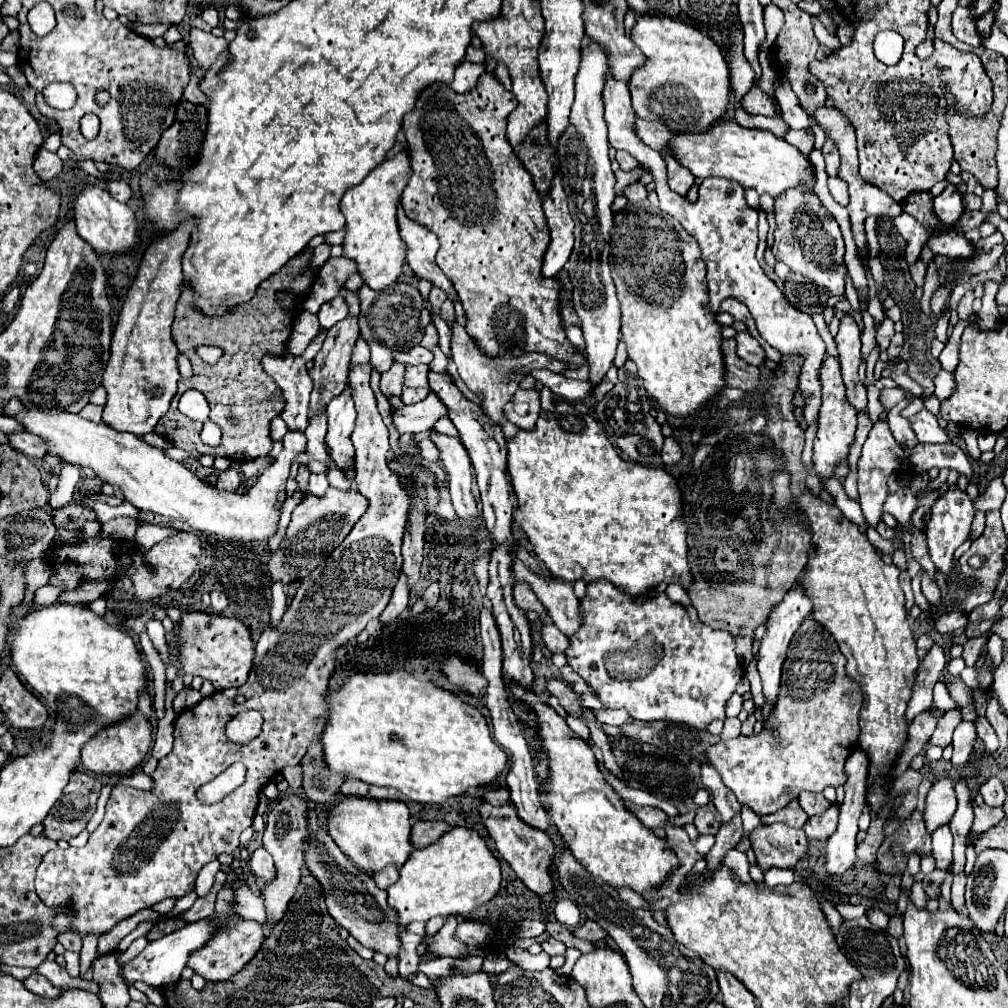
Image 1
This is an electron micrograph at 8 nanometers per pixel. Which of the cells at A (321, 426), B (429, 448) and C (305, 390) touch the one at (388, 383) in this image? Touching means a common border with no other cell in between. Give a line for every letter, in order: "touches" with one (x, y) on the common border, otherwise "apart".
A: apart
B: apart
C: apart

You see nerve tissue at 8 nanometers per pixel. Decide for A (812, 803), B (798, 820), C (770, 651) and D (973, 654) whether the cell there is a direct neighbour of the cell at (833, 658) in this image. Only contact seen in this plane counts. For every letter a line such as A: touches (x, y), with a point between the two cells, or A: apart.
A: touches (808, 791)
B: touches (778, 809)
C: touches (785, 658)
D: apart

